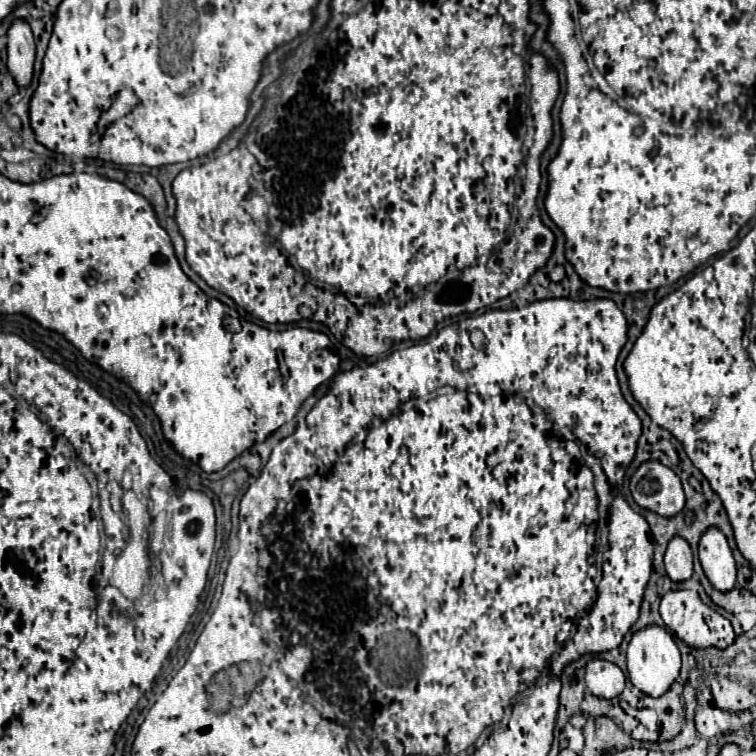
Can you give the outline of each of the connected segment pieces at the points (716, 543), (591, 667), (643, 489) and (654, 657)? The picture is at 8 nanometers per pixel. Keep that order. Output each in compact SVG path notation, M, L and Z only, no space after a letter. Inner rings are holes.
M708 527L698 543L698 557L708 581L718 591L736 585L736 563L726 535L718 527Z
M596 657L586 665L586 687L598 697L612 699L620 695L624 689L624 681L626 677L616 663Z
M660 461L642 463L630 479L634 501L662 517L674 517L684 507L684 491L678 475Z
M646 625L638 629L628 643L628 675L634 687L640 691L658 697L670 689L680 671L680 651L674 637L660 625Z

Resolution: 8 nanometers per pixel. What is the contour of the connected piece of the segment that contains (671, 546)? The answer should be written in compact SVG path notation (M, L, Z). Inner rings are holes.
M676 535L668 543L668 549L664 555L664 565L666 565L666 573L672 581L684 581L684 579L692 577L692 549L684 537Z

